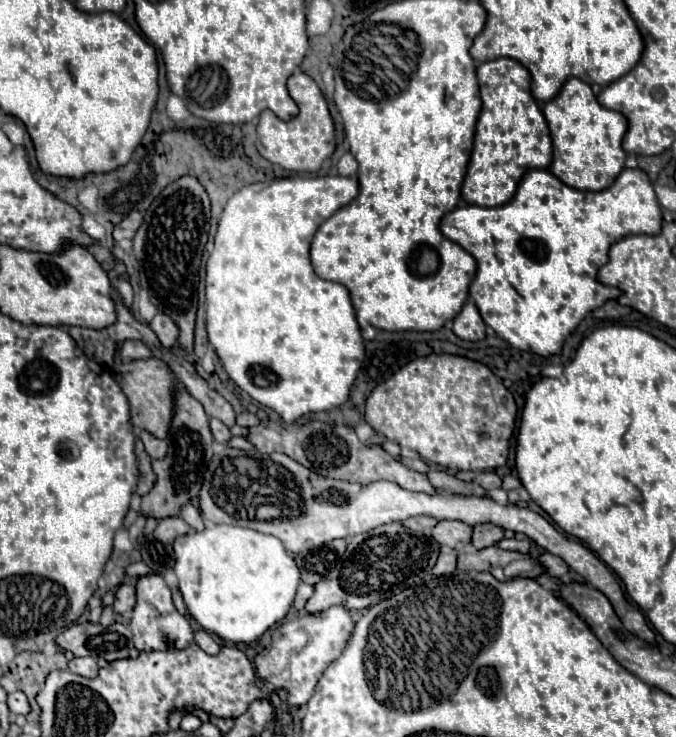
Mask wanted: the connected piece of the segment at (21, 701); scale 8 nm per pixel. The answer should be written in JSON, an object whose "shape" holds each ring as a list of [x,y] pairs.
{"shape":[[[12,692],[8,694],[8,706],[14,714],[28,714],[30,712],[30,704],[28,698],[22,692]]]}

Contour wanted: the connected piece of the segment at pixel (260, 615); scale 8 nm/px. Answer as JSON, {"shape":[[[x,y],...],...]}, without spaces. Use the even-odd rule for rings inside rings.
{"shape":[[[214,524],[202,532],[190,530],[174,542],[178,586],[190,616],[224,642],[256,642],[270,626],[280,622],[292,608],[300,570],[284,544],[250,528]]]}

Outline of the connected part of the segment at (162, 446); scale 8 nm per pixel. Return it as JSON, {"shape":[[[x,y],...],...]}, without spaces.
{"shape":[[[140,432],[140,440],[144,442],[144,448],[152,458],[164,458],[164,454],[168,454],[166,440],[160,440],[148,432]]]}

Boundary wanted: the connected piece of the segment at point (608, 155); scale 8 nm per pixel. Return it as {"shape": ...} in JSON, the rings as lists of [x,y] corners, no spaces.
{"shape":[[[570,78],[560,94],[544,106],[544,116],[548,120],[554,144],[550,172],[576,190],[598,192],[612,186],[616,176],[624,170],[626,162],[622,138],[628,130],[628,120],[624,114],[600,106],[586,82],[580,78]]]}

